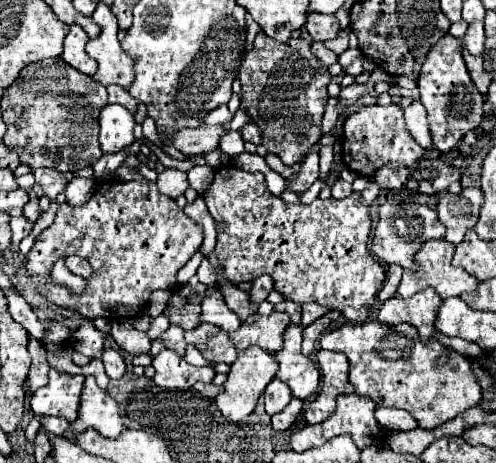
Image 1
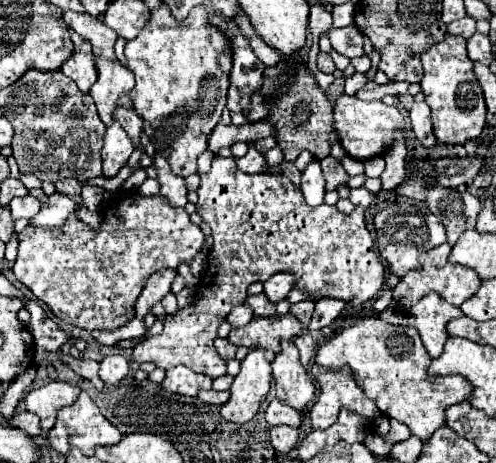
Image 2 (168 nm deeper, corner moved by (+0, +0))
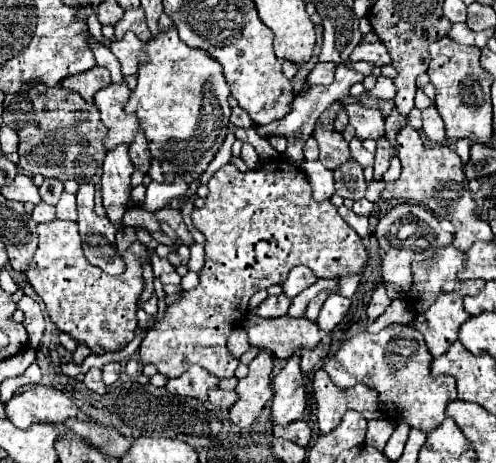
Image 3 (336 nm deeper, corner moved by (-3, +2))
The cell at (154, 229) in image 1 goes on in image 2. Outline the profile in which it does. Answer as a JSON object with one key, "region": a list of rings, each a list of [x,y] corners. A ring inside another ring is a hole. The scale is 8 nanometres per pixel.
{"region":[[[127,192],[115,204],[103,208],[103,224],[99,230],[83,224],[73,212],[61,228],[27,226],[19,234],[19,256],[13,264],[15,278],[25,284],[41,302],[45,302],[61,320],[87,330],[117,330],[135,316],[135,302],[147,278],[163,268],[177,270],[179,264],[191,264],[203,248],[205,234],[189,220],[185,208],[171,206],[167,198],[153,194]]]}

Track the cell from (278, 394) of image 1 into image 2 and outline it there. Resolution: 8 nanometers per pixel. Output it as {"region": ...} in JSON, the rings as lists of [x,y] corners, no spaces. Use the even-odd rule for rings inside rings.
{"region":[[[275,398],[275,400],[271,400],[271,404],[265,410],[265,420],[267,420],[269,426],[277,426],[277,424],[299,426],[301,424],[301,414],[295,408],[291,408],[289,404]]]}

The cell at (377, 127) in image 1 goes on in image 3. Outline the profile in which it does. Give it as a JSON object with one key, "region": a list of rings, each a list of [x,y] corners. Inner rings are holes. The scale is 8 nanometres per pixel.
{"region":[[[348,104],[344,110],[350,116],[350,124],[356,128],[356,138],[378,140],[384,136],[384,118],[380,110],[364,108],[360,104]]]}

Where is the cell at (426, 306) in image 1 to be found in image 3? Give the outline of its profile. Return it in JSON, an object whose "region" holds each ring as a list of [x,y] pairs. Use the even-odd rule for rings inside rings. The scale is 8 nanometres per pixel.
{"region":[[[452,292],[438,296],[430,310],[414,320],[414,328],[422,332],[430,354],[436,358],[448,352],[448,348],[458,340],[458,330],[468,318],[470,316],[462,306],[462,296]]]}

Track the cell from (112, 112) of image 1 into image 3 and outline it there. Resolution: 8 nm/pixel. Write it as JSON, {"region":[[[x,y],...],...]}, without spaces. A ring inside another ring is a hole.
{"region":[[[118,146],[116,150],[106,154],[104,160],[104,174],[102,174],[102,198],[104,208],[108,212],[110,222],[122,230],[124,228],[124,212],[128,210],[130,200],[130,176],[134,172],[134,166],[128,158],[128,146]]]}

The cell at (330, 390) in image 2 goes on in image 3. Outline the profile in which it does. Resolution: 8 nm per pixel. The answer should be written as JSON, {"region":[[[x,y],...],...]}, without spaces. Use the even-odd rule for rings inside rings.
{"region":[[[320,368],[314,374],[314,396],[316,396],[316,416],[320,432],[332,432],[346,410],[360,412],[366,420],[386,418],[386,406],[378,400],[378,392],[358,384],[350,390],[342,390],[332,384],[328,374]]]}

